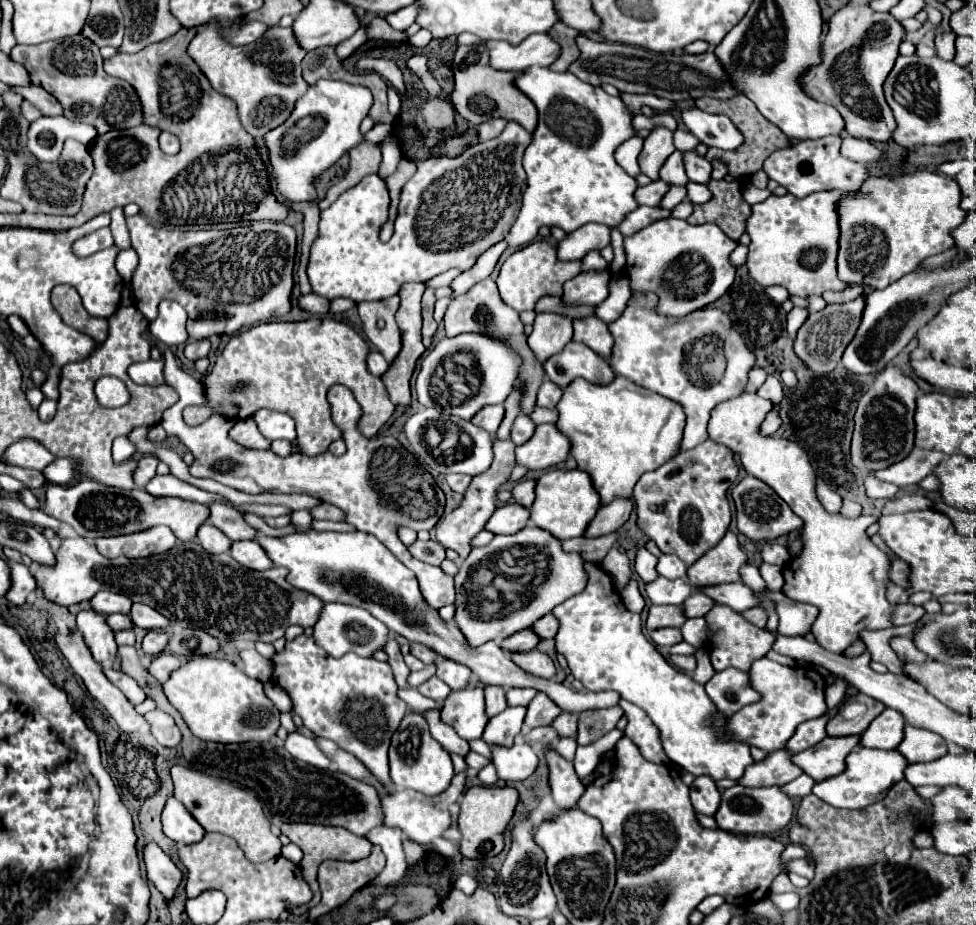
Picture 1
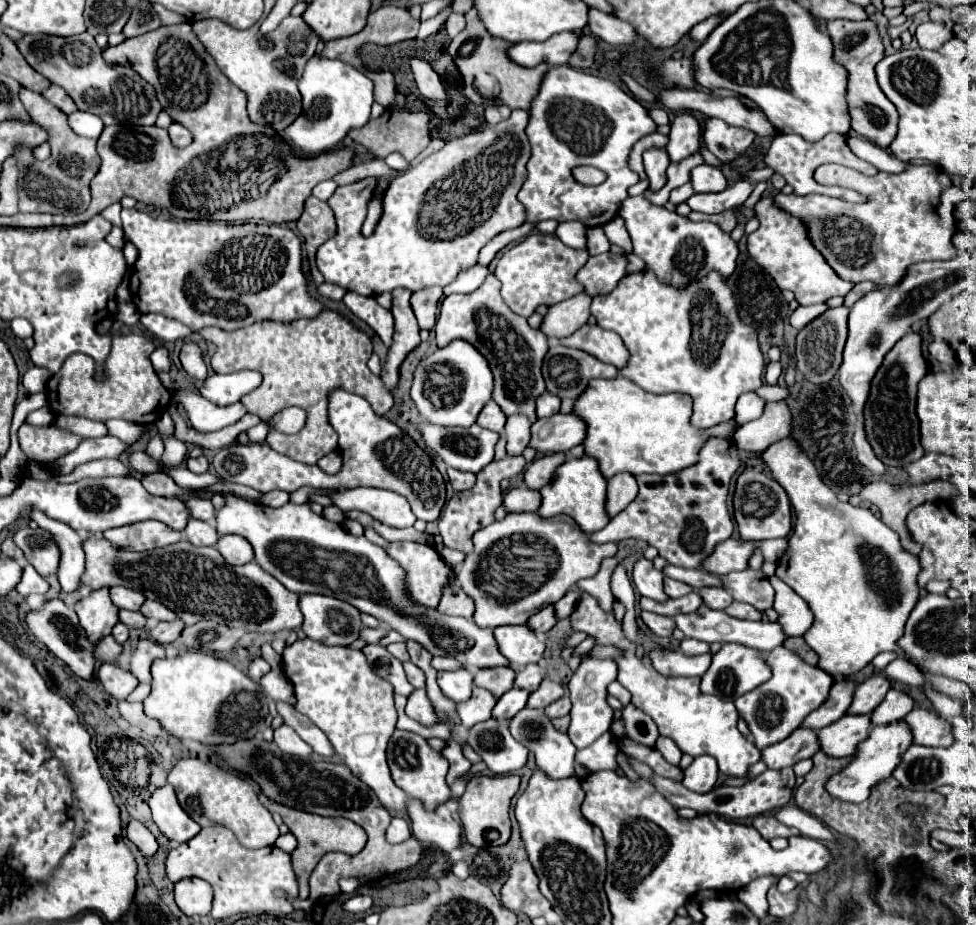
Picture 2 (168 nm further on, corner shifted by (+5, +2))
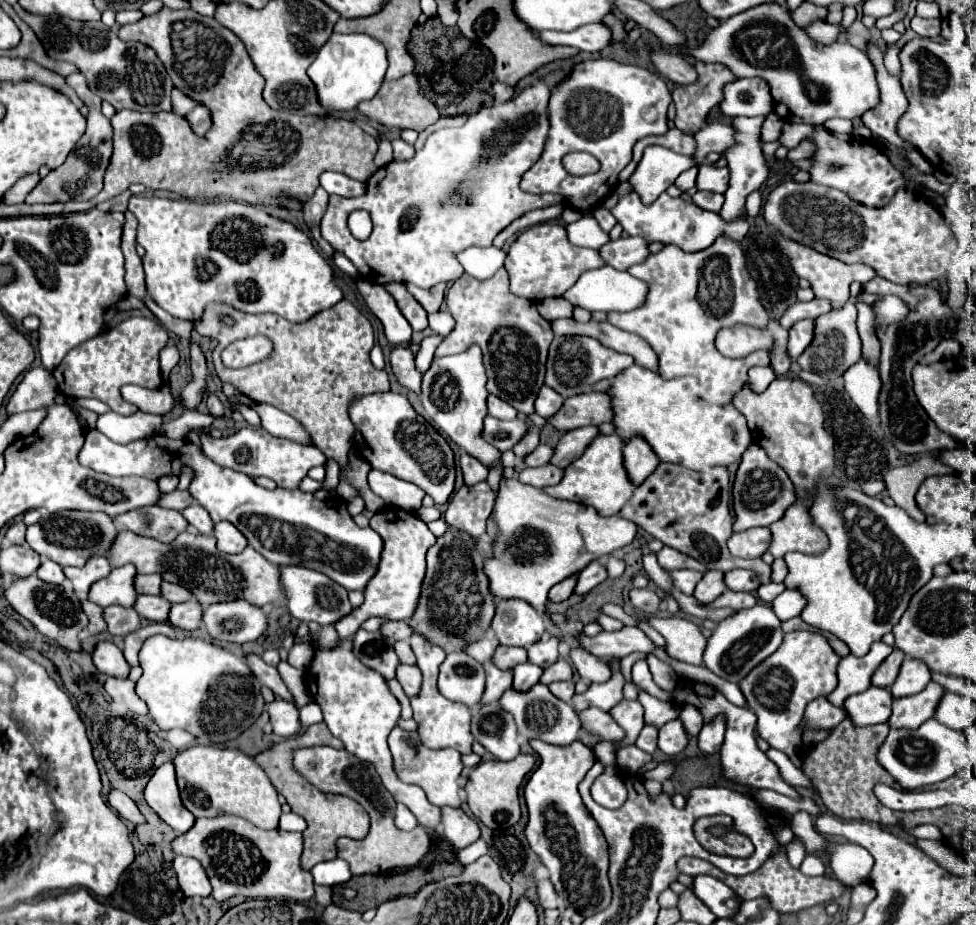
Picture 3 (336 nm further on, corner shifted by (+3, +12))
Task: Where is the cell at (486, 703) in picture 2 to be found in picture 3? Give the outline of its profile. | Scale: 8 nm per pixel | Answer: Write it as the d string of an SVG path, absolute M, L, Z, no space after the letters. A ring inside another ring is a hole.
M485 662L483 666L487 666L487 686L485 686L485 692L481 696L481 704L493 704L501 698L501 694L505 690L511 688L513 674L511 672L501 672L491 662Z

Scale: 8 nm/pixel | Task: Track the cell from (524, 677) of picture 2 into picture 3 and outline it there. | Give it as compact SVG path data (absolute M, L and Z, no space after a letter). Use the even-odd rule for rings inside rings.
M547 636L539 642L535 642L529 650L527 650L527 656L529 656L529 662L531 664L537 664L541 668L549 668L553 662L557 662L559 658L559 652L557 652L557 646L559 646L559 640L553 638L553 636Z

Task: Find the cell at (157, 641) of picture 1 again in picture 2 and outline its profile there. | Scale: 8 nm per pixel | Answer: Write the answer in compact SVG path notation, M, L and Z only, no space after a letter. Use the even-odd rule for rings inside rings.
M173 620L173 622L157 622L157 624L149 630L149 636L151 636L153 640L157 640L159 644L169 644L169 642L179 640L183 628L185 628L185 624L183 624L181 620Z

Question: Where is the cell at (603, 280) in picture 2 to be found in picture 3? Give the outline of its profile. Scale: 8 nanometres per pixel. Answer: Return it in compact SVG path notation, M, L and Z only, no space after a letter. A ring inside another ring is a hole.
M631 236L609 240L599 252L605 264L615 270L627 270L629 266L639 264L649 256L647 242L643 238L631 238Z

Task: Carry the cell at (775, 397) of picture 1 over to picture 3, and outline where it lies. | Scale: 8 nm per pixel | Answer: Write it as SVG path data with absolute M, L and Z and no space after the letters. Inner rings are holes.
M801 320L791 326L789 330L789 344L787 344L787 354L797 360L799 354L809 346L813 340L813 320Z

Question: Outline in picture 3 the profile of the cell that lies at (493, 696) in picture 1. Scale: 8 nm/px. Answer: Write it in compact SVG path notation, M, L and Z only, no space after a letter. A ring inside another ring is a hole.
M497 646L497 650L491 656L493 664L505 670L513 670L517 664L527 660L527 650L523 648L513 648L513 646Z

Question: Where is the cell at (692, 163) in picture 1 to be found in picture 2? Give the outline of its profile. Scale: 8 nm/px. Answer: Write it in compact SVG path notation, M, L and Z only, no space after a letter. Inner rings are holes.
M697 166L691 172L691 184L695 192L721 192L727 188L727 180L723 172L715 166Z

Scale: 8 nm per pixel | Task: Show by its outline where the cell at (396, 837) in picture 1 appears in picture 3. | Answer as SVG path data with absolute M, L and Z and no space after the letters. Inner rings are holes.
M397 806L397 812L395 812L395 826L401 828L401 830L409 830L411 824L417 824L415 816L413 816L405 806Z

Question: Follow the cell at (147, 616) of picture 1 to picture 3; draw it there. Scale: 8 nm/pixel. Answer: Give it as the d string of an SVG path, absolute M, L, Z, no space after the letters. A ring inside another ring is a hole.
M163 582L161 584L161 596L165 596L165 600L169 600L171 604L177 604L177 602L187 602L191 600L191 592L177 586L177 584L171 584L171 582Z

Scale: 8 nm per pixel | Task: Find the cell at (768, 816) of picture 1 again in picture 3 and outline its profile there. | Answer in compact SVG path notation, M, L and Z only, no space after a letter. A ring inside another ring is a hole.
M587 708L579 712L579 718L583 722L581 734L599 734L603 740L615 742L615 744L625 740L625 732L621 730L621 726L603 710Z

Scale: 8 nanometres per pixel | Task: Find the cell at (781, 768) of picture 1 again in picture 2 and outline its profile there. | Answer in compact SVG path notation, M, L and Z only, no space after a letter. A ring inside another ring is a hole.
M815 728L795 730L783 742L767 746L767 750L763 750L763 762L773 770L781 770L781 768L793 766L803 758L811 758L821 748L817 732L819 730Z

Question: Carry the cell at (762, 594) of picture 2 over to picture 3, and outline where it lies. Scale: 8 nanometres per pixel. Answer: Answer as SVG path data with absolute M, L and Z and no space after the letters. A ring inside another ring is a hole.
M661 462L655 472L633 492L625 502L619 516L633 520L641 530L661 540L701 564L709 570L729 572L733 568L753 570L761 584L771 582L771 566L763 560L741 560L733 558L727 550L727 538L733 534L733 518L729 512L729 470L725 466L709 468L705 472L693 472L685 466Z

